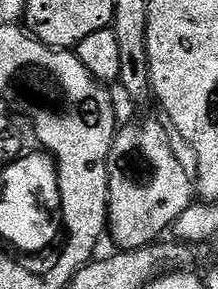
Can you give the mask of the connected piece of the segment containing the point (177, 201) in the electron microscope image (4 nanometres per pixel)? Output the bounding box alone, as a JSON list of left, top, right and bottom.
[107,120,195,252]

